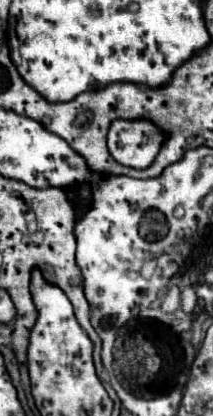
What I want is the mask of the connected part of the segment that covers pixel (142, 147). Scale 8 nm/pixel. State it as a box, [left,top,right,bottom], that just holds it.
[108,120,164,168]

